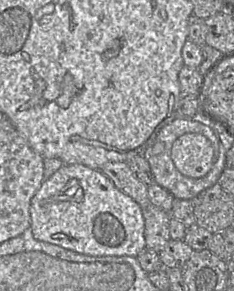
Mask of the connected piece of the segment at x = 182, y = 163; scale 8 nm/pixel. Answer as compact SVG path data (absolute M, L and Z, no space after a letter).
M185 132L168 144L168 156L176 169L184 176L201 178L214 164L214 146L200 132Z

